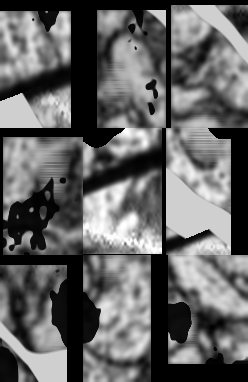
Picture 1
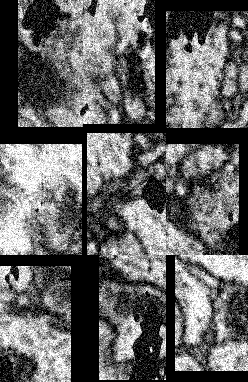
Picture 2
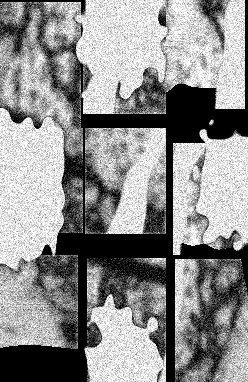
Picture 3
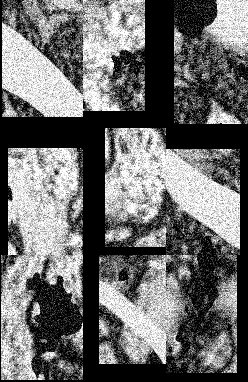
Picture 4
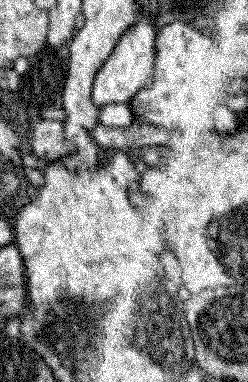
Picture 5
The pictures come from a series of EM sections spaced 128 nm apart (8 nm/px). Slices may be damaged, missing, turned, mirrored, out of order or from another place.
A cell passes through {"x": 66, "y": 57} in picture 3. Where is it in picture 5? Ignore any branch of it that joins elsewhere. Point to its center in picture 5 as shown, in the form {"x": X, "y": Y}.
{"x": 111, "y": 116}

